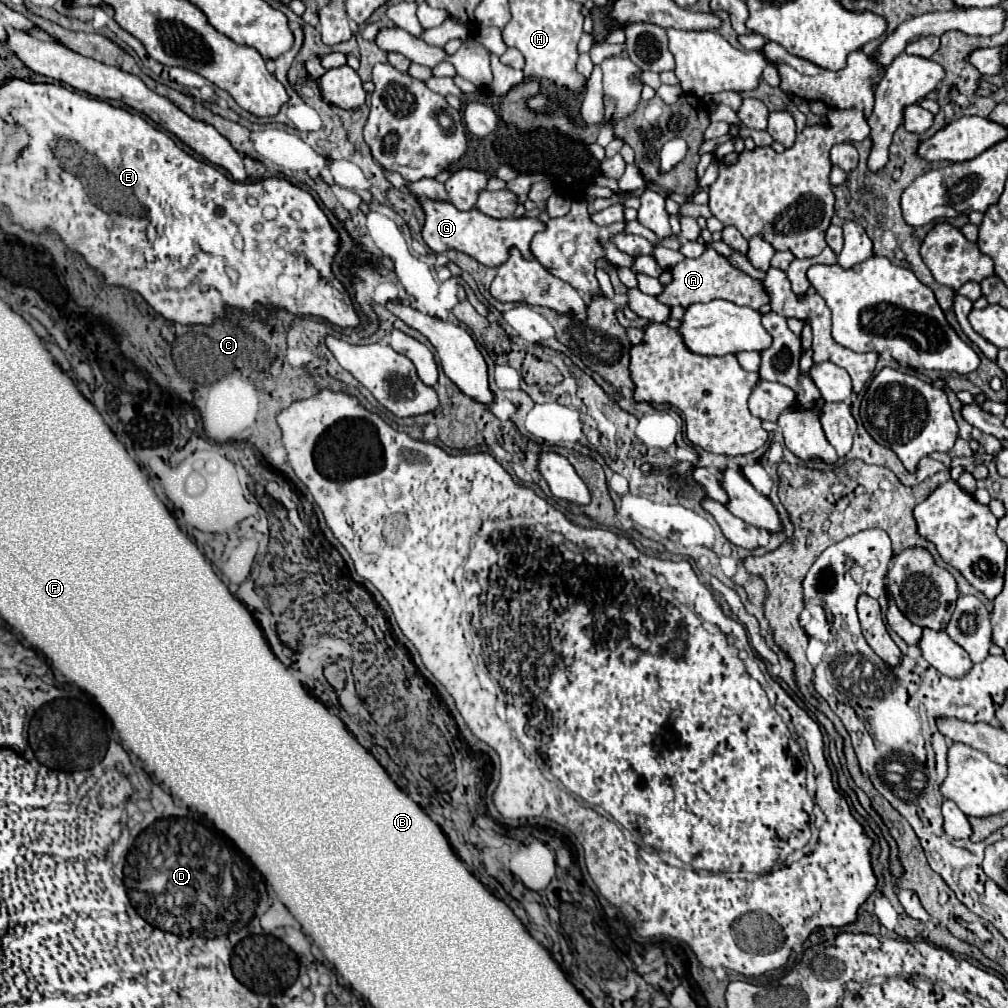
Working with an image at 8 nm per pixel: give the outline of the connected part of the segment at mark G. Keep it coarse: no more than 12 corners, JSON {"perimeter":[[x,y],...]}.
{"perimeter":[[419,199],[423,241],[487,267],[529,243],[543,221],[493,219],[451,201]]}

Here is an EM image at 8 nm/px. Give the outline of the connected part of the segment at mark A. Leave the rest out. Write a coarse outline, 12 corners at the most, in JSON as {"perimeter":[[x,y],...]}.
{"perimeter":[[707,249],[671,267],[657,299],[681,305],[727,299],[759,311],[763,281]]}

